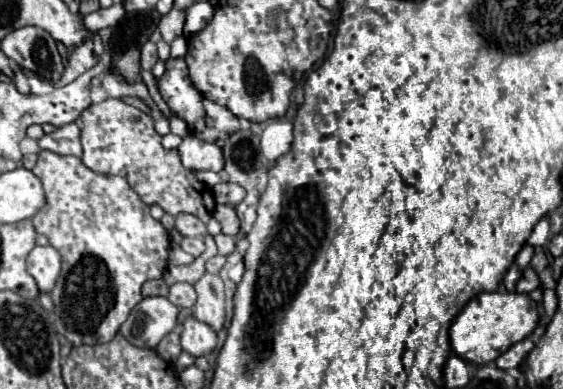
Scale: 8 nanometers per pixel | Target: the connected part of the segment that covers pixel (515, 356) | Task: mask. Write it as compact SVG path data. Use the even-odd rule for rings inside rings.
M530 338L514 344L512 348L508 348L502 356L498 356L496 360L496 366L502 368L502 370L508 370L508 368L518 368L522 364L522 360L526 358L526 354L534 348L534 342Z

